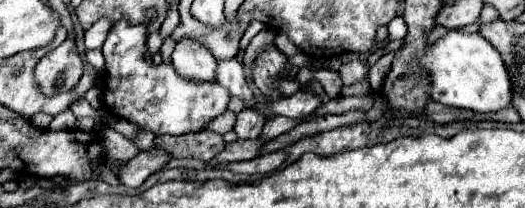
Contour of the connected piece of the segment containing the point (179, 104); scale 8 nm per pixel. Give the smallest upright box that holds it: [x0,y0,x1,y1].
[101,21,231,135]

